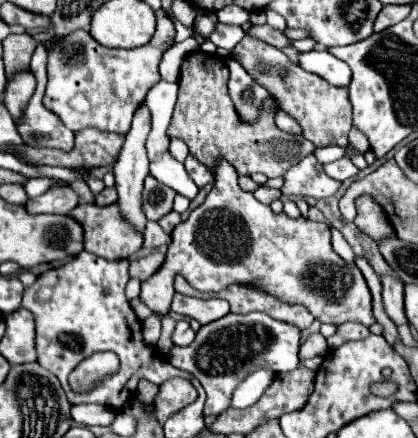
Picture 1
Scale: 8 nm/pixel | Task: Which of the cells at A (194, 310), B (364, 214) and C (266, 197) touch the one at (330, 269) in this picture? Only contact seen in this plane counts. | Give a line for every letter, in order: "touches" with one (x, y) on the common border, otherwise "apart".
A: touches (171, 300)
B: apart
C: touches (259, 201)

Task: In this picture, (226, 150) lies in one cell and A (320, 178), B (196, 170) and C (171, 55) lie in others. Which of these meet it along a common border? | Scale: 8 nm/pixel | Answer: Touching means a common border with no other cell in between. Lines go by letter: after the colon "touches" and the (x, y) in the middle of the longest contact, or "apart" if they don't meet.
A: touches (296, 164)
B: touches (201, 162)
C: touches (182, 60)

